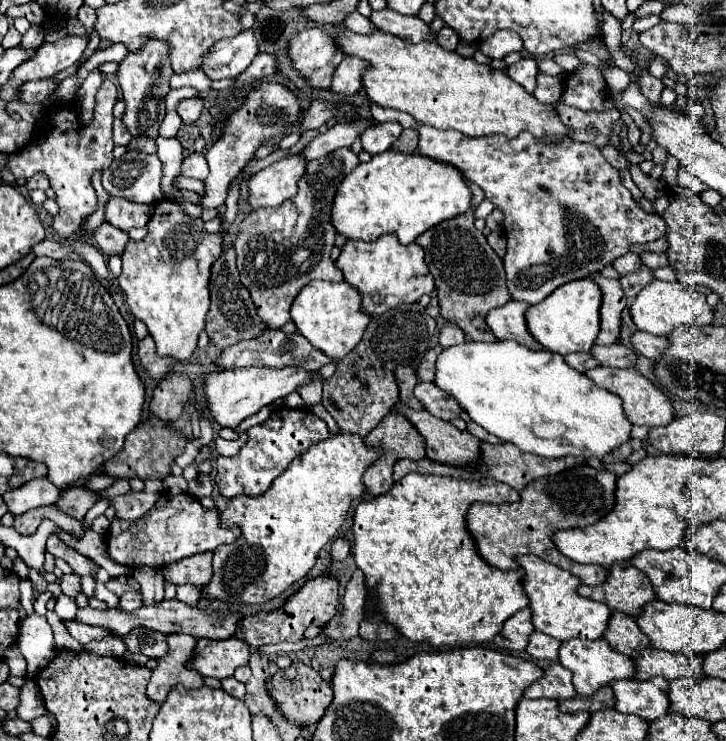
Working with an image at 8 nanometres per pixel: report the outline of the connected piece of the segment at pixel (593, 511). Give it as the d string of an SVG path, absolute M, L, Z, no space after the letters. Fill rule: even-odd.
M589 465L571 467L559 475L551 477L539 477L531 481L521 493L517 503L473 503L467 511L467 529L475 541L479 557L487 561L487 565L497 567L501 571L517 569L513 565L517 555L535 555L545 561L549 561L555 567L561 567L565 571L571 571L571 575L579 577L585 585L599 585L607 577L607 569L597 565L579 565L569 561L565 555L557 551L553 541L549 539L555 531L565 527L585 527L595 523L599 517L603 517L607 511L611 511L615 499L615 481L617 477L609 471L599 471Z

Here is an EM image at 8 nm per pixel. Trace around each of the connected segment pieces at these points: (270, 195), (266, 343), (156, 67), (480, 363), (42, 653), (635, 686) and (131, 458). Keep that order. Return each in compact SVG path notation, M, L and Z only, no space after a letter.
M291 155L249 177L247 201L251 211L257 211L261 207L277 207L293 197L297 191L297 181L301 173L305 173L305 167L307 161L303 161L299 155Z
M269 329L265 331L263 335L255 337L255 339L249 339L249 341L241 341L233 347L227 347L221 351L219 357L213 359L213 363L217 367L223 367L223 369L235 369L235 367L275 367L275 369L281 369L281 367L301 367L305 371L317 371L319 367L327 365L327 363L333 363L331 357L327 357L325 353L321 353L319 349L315 349L305 337L301 337L301 333L293 333L293 335L285 335L283 331L275 331L275 329Z
M149 41L141 53L129 53L119 69L117 69L117 83L123 89L123 101L125 101L125 113L121 117L123 125L131 133L131 137L149 137L157 139L159 137L159 127L161 121L165 119L165 101L163 97L171 91L169 87L169 77L173 71L169 69L169 53L165 53L165 45L161 41Z
M465 341L443 349L435 363L433 383L451 395L459 407L483 429L501 441L509 441L525 453L535 453L539 457L605 457L621 443L629 441L631 425L625 421L621 401L605 389L593 385L589 377L571 369L561 355L549 353L545 349L531 351L513 341L493 341L493 343L473 343Z
M25 615L21 621L21 633L17 637L17 647L27 661L27 675L35 677L57 653L51 625L41 615Z
M663 677L639 679L615 679L609 683L615 697L615 709L621 713L639 715L645 721L653 721L669 711L667 689L669 683Z
M147 417L147 421L143 425L139 425L137 429L133 429L127 439L125 439L125 447L121 453L117 453L117 457L109 459L103 469L101 469L101 475L107 475L107 477L113 477L113 479L133 479L133 477L139 477L139 479L147 479L147 477L157 477L157 479L163 479L169 475L169 467L173 465L175 457L179 453L183 453L187 441L177 435L173 429L169 429L167 425L157 425L157 421L153 421L153 417Z

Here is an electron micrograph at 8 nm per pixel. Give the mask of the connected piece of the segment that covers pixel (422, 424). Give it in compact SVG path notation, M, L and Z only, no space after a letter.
M397 403L393 411L405 415L419 431L419 435L425 439L425 455L429 459L447 465L473 465L473 461L477 461L477 449L481 441L467 431L459 431L447 421L441 421L425 411L413 411L401 403Z

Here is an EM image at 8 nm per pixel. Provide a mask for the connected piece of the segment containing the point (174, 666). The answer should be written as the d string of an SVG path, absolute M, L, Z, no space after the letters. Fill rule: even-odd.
M181 635L167 637L169 649L161 659L157 659L157 667L151 671L151 681L147 685L147 697L151 701L163 703L169 689L173 689L179 683L185 687L203 685L203 677L187 667L187 663L193 657L195 643L197 643L195 637L181 637Z

